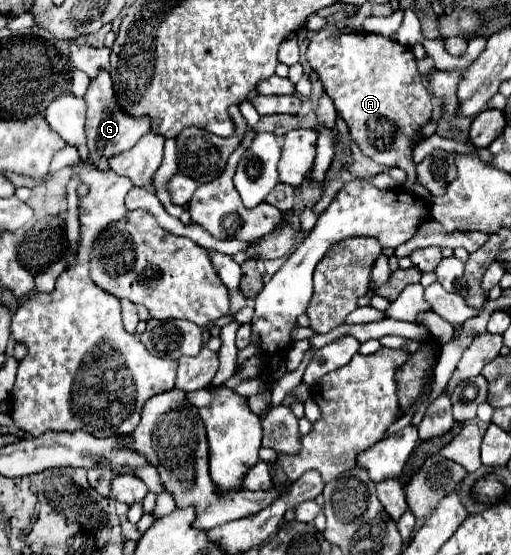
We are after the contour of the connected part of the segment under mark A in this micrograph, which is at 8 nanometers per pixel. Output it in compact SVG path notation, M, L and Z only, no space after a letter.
M320 29L310 41L308 61L312 69L318 71L328 97L334 101L336 111L348 123L350 135L362 153L384 167L404 169L408 173L404 187L412 189L416 181L416 163L412 159L414 141L422 137L424 125L432 119L432 99L430 93L426 93L426 85L422 85L422 75L416 69L416 57L412 49L374 33L332 33L328 29Z

